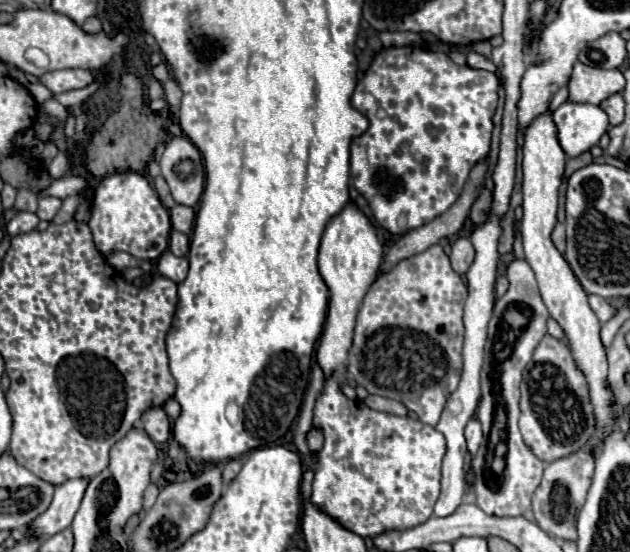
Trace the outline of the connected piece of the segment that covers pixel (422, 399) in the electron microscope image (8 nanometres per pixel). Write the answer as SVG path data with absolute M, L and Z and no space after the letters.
M434 244L430 250L398 262L388 274L378 276L356 316L354 340L348 352L348 372L370 394L386 396L402 402L424 424L436 426L448 396L456 390L462 376L462 340L464 340L464 302L468 290L462 278L450 268L450 260L442 246Z

